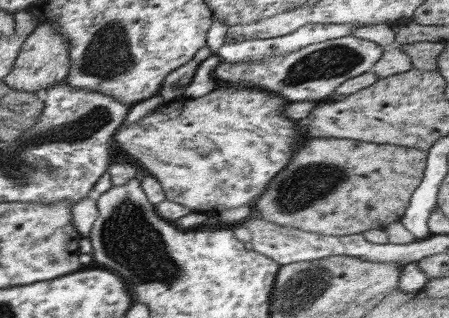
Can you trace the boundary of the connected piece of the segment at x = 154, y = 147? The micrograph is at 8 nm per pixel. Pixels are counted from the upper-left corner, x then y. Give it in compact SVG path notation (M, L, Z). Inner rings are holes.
M223 84L217 86L216 90L213 90L210 94L202 96L202 98L187 99L183 96L177 102L172 101L158 107L155 112L148 114L131 127L120 129L115 139L121 144L121 148L129 157L132 156L136 159L138 166L145 169L149 175L157 178L163 186L165 194L167 194L167 201L183 204L183 206L193 208L197 212L203 212L203 210L205 212L211 212L211 210L221 212L225 208L235 208L235 206L243 206L243 204L249 204L249 202L257 200L259 194L265 192L265 189L268 188L273 177L277 176L277 173L284 170L291 162L293 150L295 150L291 144L295 144L299 138L297 138L297 130L293 126L293 120L286 118L283 114L283 108L286 104L289 103L274 93L259 91L257 88L253 89L251 86L241 86L241 84L239 86L237 84Z

